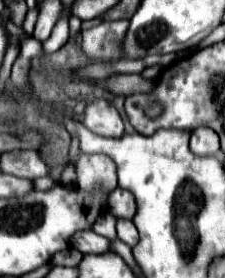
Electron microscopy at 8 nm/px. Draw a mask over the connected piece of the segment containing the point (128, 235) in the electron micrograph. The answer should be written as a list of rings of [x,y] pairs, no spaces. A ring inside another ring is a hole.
[[[117,219],[117,237],[133,247],[137,245],[139,233],[137,233],[137,227],[129,219]]]

